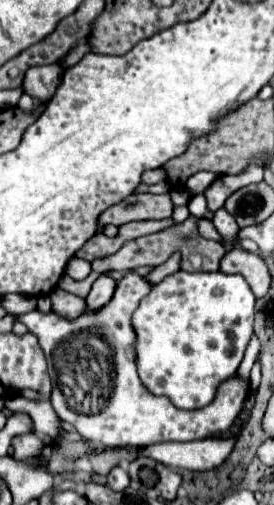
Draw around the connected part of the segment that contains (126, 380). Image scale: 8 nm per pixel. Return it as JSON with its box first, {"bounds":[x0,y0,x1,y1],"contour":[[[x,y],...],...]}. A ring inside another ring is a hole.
{"bounds":[17,274,249,448],"contour":[[[127,274],[117,284],[111,304],[95,312],[97,316],[89,316],[91,312],[85,312],[85,316],[79,316],[77,320],[63,320],[53,312],[43,314],[39,310],[17,316],[19,322],[23,322],[29,332],[39,338],[39,344],[45,352],[49,376],[53,382],[51,404],[59,418],[75,426],[85,440],[99,442],[107,448],[145,448],[157,442],[187,442],[225,432],[237,420],[249,394],[249,384],[233,376],[227,384],[219,386],[219,396],[215,396],[211,406],[201,408],[199,412],[179,412],[179,408],[175,408],[165,396],[147,396],[147,388],[143,388],[135,370],[135,332],[131,332],[131,312],[135,312],[139,300],[147,294],[147,290],[151,290],[151,284],[147,284],[137,274]],[[79,332],[97,334],[107,340],[113,358],[111,372],[105,372],[103,376],[101,370],[87,368],[87,360],[85,368],[81,368],[83,356],[75,352],[71,354],[69,350],[69,338]]]}

